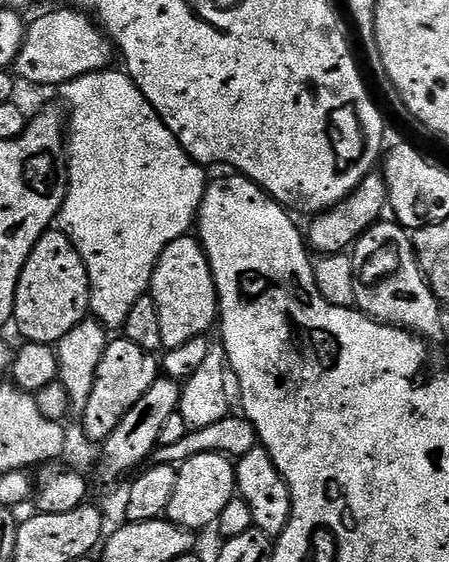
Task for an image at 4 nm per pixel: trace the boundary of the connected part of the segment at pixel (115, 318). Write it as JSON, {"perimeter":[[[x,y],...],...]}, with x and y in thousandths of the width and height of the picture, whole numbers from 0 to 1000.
{"perimeter":[[[276,126],[205,128],[143,151],[145,178],[163,198],[149,214],[149,297],[154,329],[129,377],[131,411],[176,445],[198,496],[198,552],[205,568],[236,587],[276,585],[283,559],[327,525],[352,459],[390,423],[432,404],[457,351],[459,301],[434,290],[372,231],[363,210],[318,174],[310,153]]]}

